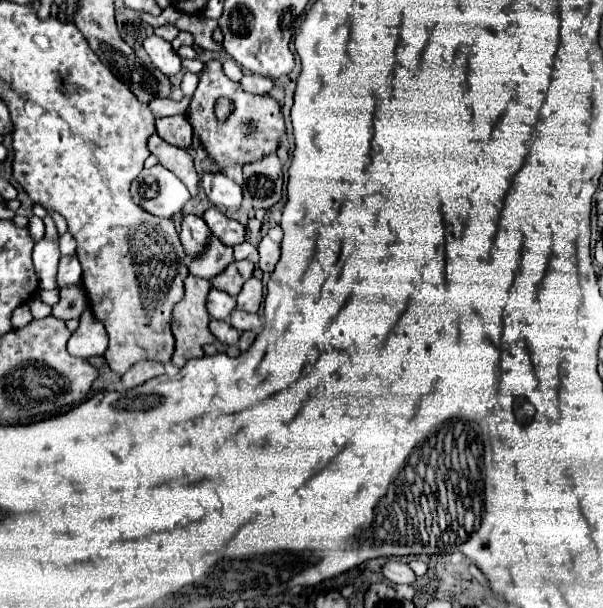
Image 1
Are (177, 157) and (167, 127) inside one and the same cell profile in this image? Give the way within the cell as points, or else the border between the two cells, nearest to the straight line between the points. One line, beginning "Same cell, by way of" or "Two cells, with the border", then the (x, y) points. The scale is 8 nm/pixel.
Two cells, with the border (156, 133), (161, 138), (163, 138), (165, 142), (169, 142), (169, 144), (174, 144), (175, 146), (180, 146), (188, 149)

